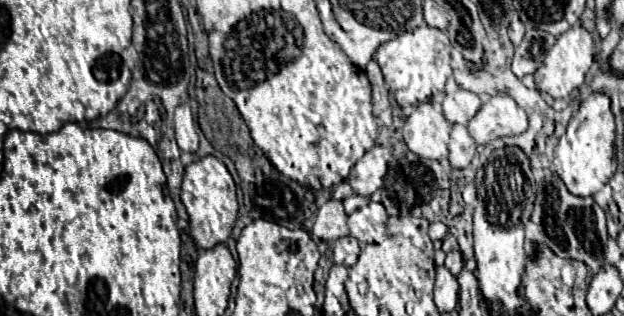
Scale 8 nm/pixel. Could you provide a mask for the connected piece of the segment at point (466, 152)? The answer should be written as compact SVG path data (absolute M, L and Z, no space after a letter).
M452 123L452 135L450 135L450 163L452 167L456 169L462 169L462 167L468 167L474 153L476 153L476 143L474 139L470 137L468 133L468 127L462 125L462 123Z

